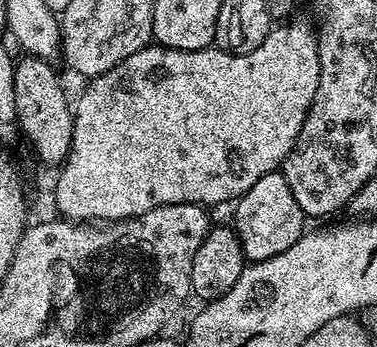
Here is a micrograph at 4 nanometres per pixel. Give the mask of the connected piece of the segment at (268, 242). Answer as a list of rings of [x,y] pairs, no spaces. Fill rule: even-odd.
[[[276,170],[265,174],[265,178],[257,178],[247,193],[239,197],[234,208],[235,237],[248,261],[273,258],[281,254],[281,250],[289,250],[289,246],[305,234],[303,211],[297,206],[297,198],[293,198],[293,190],[289,190],[289,182],[285,182],[282,171]]]

